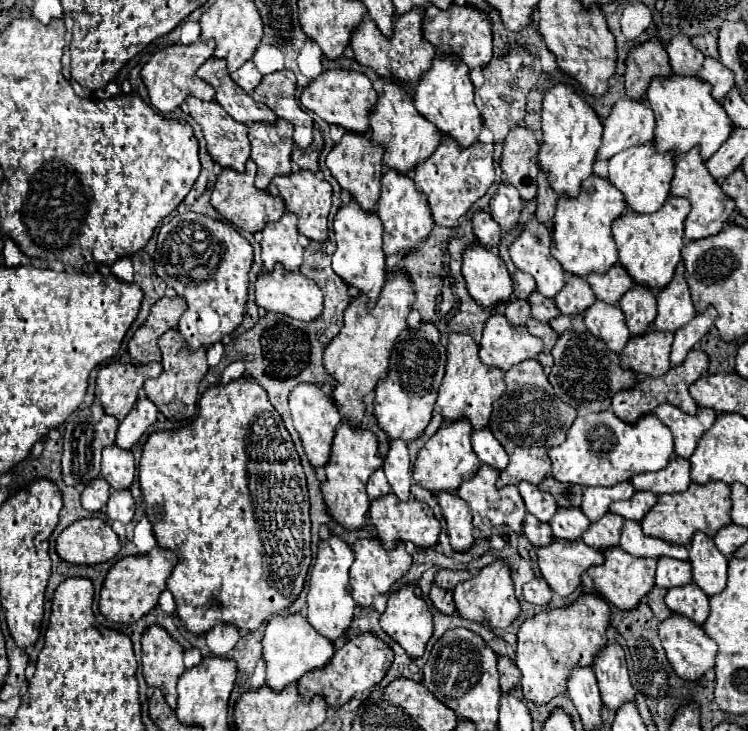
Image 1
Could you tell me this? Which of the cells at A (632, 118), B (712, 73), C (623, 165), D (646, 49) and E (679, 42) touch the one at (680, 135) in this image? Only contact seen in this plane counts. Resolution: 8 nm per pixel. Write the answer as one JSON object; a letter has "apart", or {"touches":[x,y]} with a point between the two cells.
{"A":{"touches":[653,115]},"B":{"touches":[710,88]},"C":{"touches":[664,150]},"D":{"touches":[652,79]},"E":{"touches":[683,74]}}

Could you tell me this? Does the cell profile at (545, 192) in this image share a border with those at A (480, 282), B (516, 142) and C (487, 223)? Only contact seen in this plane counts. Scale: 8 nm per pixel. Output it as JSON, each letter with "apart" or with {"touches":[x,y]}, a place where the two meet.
{"A":"apart","B":{"touches":[536,182]},"C":"apart"}

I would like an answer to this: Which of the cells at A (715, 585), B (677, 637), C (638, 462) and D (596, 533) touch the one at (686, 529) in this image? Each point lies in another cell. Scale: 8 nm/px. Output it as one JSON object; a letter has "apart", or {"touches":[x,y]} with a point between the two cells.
{"A":{"touches":[703,532]},"B":"apart","C":"apart","D":"apart"}

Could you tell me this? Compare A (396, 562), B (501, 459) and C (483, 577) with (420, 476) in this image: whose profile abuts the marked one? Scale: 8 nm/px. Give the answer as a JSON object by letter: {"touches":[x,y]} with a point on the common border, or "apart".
{"A":"apart","B":{"touches":[473,448]},"C":"apart"}

